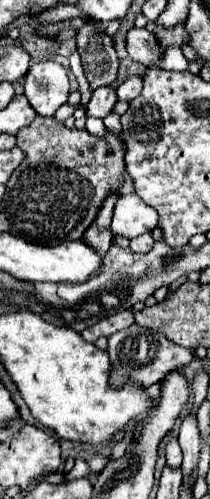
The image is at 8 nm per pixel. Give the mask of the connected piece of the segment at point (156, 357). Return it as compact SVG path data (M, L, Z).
M131 325L115 335L109 337L109 357L111 357L111 385L119 387L127 377L137 381L139 385L153 385L161 381L167 373L173 369L183 369L185 365L191 363L193 351L185 349L173 341L169 341L163 333L157 333L155 329L145 329L141 325Z

